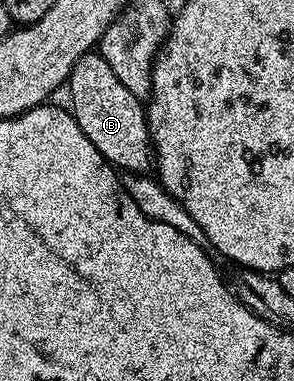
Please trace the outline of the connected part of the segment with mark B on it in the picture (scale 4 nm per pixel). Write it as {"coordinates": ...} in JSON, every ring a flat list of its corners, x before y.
{"coordinates":[[91,52,80,56,80,60,70,70,68,79,68,91,70,90,70,103,68,109,73,114,76,124,80,124,80,132,96,144,96,148,110,161,111,166,119,171,129,172,131,175,145,175,146,169,151,169,154,162,154,146,150,143,150,129,146,123,146,106,143,99,132,96,124,84,120,84,120,79,116,77,116,72,108,68,108,60,102,58,101,53]]}

